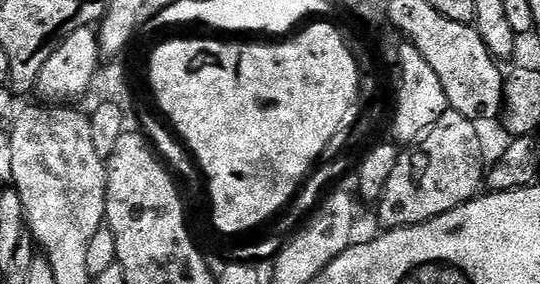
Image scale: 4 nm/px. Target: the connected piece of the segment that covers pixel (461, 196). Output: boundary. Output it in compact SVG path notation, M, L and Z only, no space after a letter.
M447 110L420 144L414 144L400 154L382 197L377 201L381 227L386 230L412 227L451 212L478 196L486 174L487 164L474 120Z

